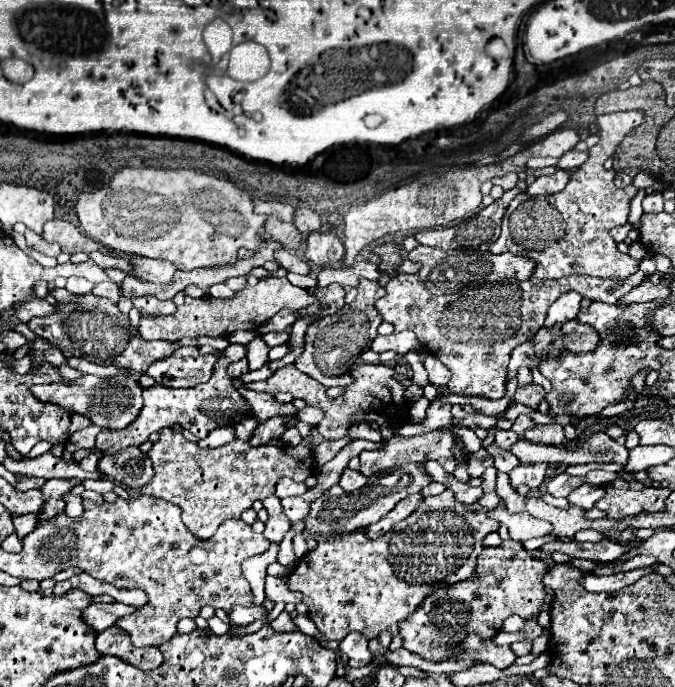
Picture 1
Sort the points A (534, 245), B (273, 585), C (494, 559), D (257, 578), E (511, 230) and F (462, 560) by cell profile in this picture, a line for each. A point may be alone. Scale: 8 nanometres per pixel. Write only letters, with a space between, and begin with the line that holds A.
A E
B
C
D
F

